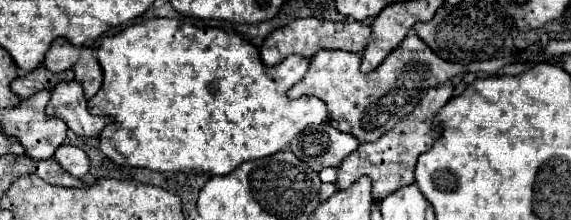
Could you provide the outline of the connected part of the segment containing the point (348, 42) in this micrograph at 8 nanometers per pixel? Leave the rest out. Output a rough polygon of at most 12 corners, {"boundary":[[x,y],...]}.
{"boundary":[[296,18],[260,46],[266,66],[318,50],[360,54],[370,26]]}

